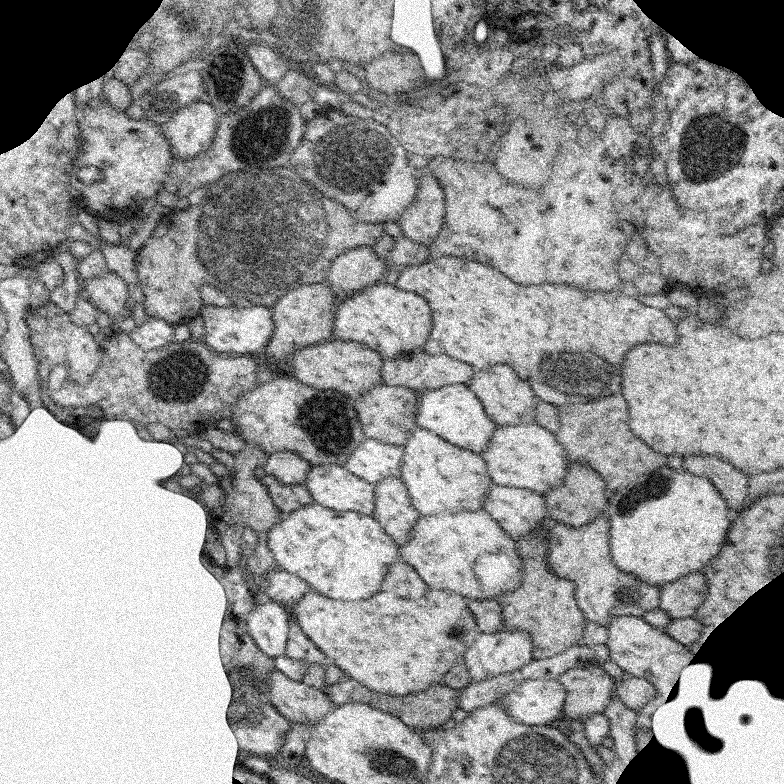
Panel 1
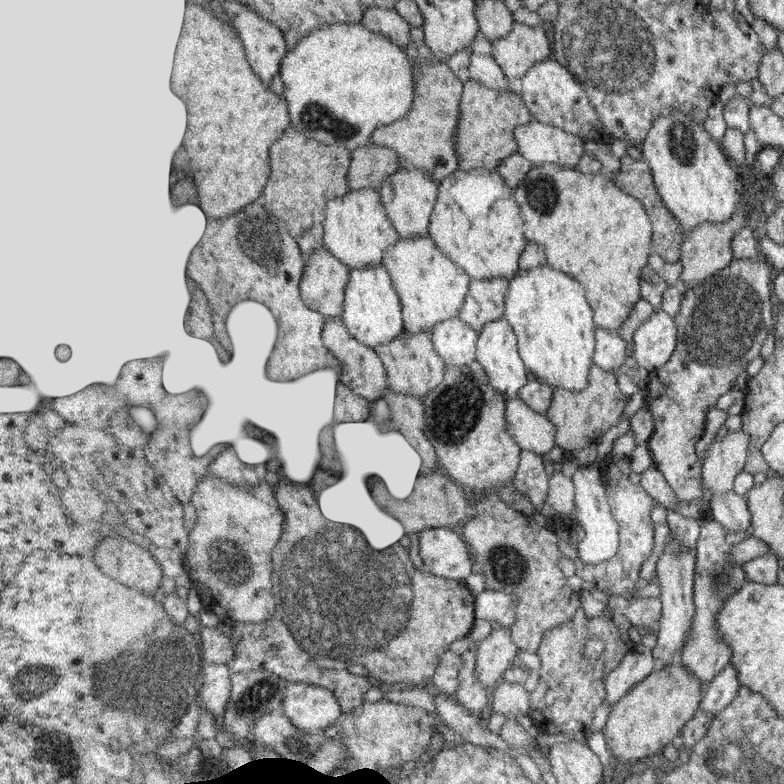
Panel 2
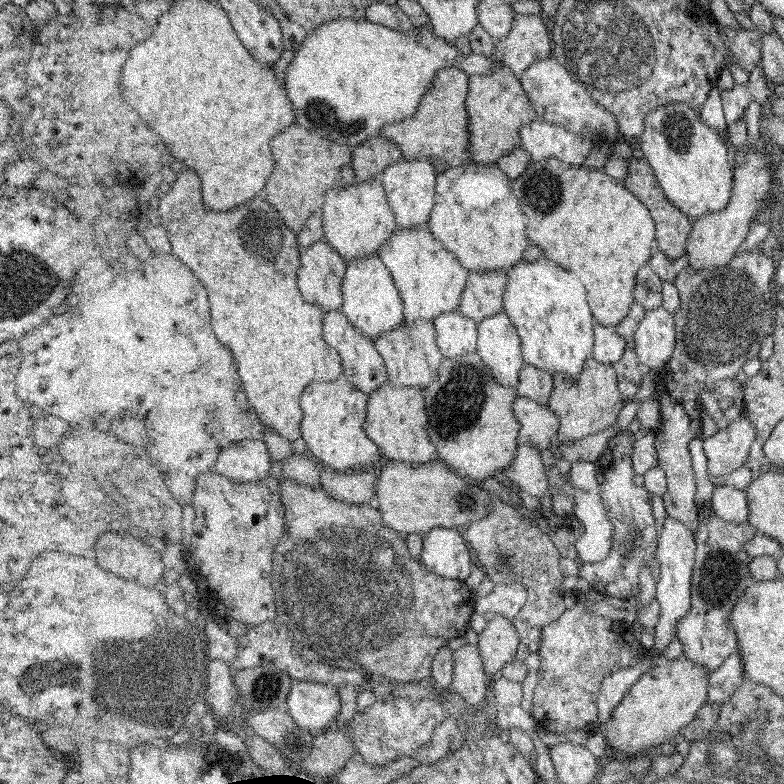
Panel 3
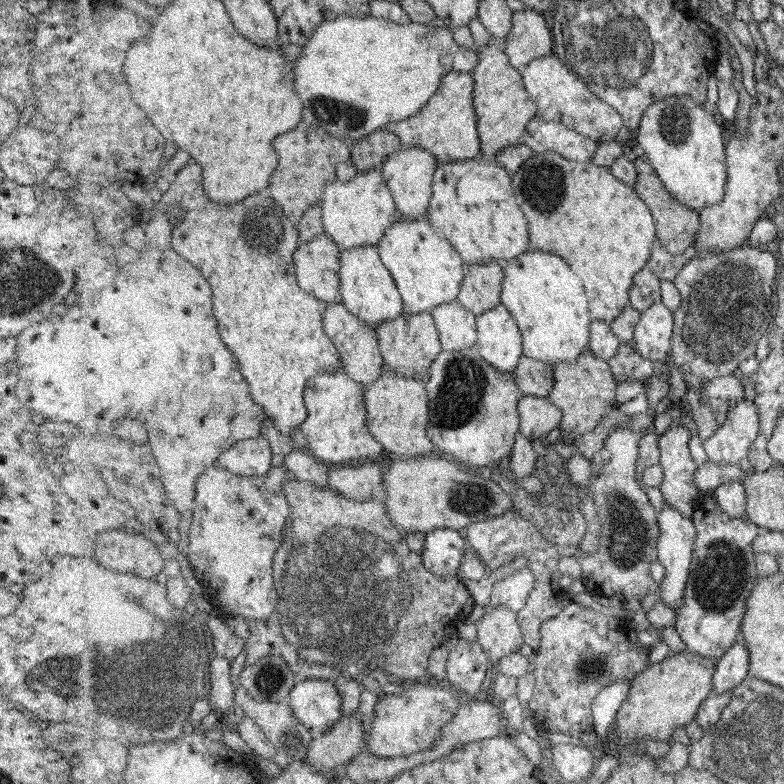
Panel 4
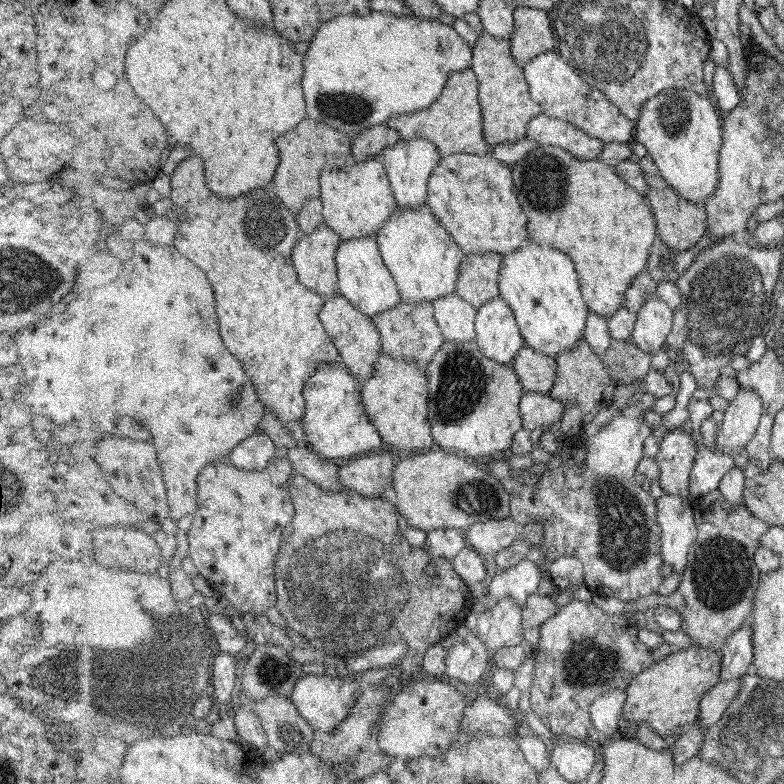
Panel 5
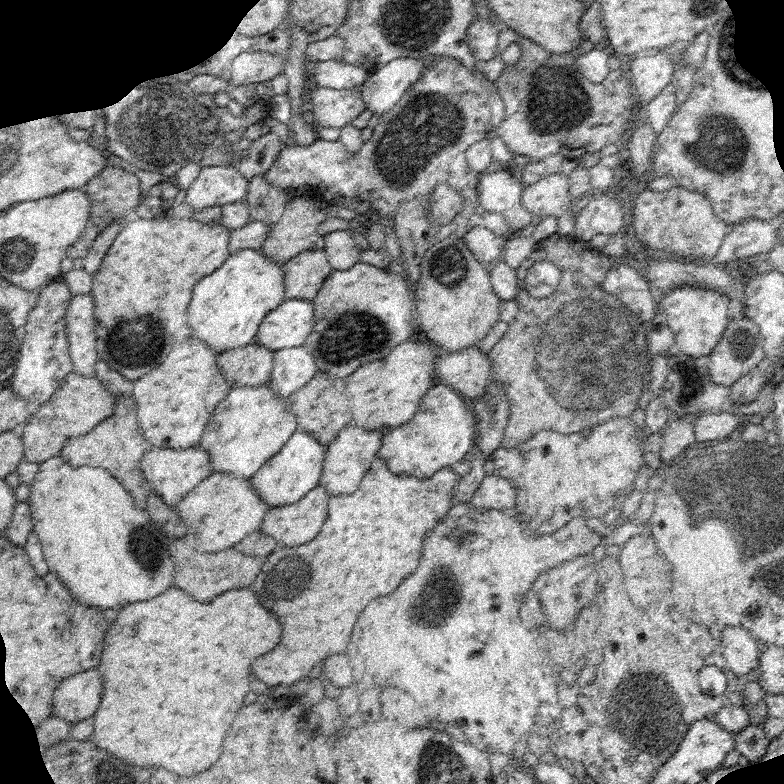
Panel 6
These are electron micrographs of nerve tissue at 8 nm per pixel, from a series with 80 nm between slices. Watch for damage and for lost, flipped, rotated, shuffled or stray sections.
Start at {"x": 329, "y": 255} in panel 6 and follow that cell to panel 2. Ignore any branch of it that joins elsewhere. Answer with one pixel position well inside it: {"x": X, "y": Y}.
{"x": 535, "y": 431}

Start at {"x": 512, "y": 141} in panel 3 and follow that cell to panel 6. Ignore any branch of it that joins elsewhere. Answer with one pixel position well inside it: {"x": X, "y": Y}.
{"x": 75, "y": 406}

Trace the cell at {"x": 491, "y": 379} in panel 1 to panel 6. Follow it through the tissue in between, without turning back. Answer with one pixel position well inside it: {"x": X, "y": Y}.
{"x": 296, "y": 523}

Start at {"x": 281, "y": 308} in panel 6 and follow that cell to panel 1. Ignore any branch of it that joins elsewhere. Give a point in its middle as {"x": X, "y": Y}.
{"x": 335, "y": 488}

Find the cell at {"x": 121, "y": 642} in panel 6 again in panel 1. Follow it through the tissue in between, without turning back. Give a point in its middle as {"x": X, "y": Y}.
{"x": 741, "y": 403}

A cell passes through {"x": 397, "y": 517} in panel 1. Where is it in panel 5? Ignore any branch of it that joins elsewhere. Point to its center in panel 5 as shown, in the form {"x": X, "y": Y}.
{"x": 479, "y": 282}

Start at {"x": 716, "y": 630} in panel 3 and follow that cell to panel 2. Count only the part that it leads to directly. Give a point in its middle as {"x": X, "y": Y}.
{"x": 718, "y": 579}

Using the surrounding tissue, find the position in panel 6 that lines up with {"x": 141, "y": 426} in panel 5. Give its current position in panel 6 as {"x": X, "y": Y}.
{"x": 527, "y": 606}

